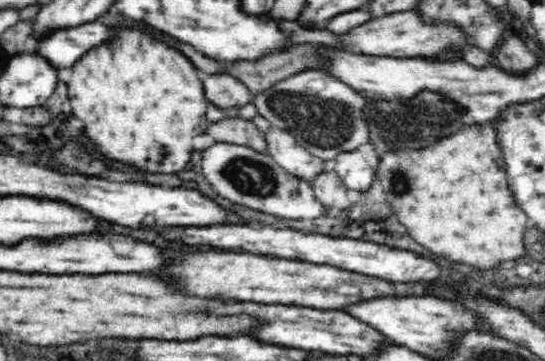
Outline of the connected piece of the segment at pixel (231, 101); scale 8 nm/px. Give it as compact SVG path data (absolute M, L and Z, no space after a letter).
M198 70L198 77L202 81L206 99L220 109L244 107L251 102L251 93L247 85L230 75L223 73L207 75Z

